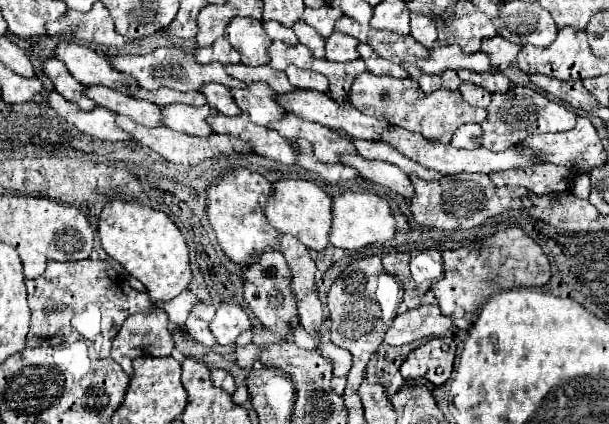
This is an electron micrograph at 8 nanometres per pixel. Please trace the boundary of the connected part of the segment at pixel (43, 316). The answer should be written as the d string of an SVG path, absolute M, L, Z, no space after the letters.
M75 260L75 262L47 262L45 272L35 278L35 280L25 280L27 284L27 294L29 294L29 308L31 308L31 328L29 328L29 340L37 344L49 342L57 336L67 338L75 328L75 322L87 314L87 338L91 340L97 356L105 358L111 354L111 340L117 334L117 330L121 328L121 324L125 322L127 316L135 314L135 312L149 312L153 308L153 302L149 300L149 296L145 292L137 292L129 286L129 282L119 276L119 272L113 268L113 264L105 262L105 260Z

